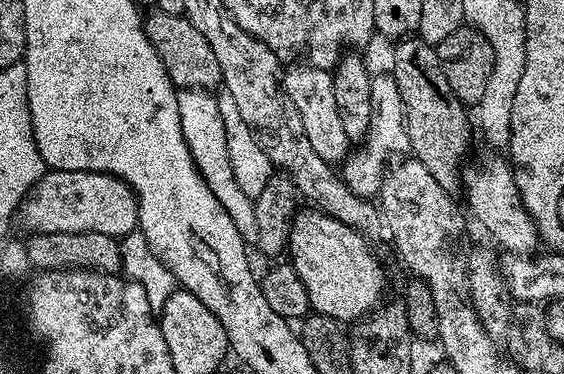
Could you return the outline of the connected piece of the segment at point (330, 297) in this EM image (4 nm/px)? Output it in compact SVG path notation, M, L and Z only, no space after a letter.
M318 208L300 209L291 222L291 240L289 243L290 265L294 266L299 283L307 290L307 301L310 309L316 314L333 316L344 324L362 319L383 298L383 266L375 259L371 246L364 235L352 226L346 226L341 220L330 218Z

